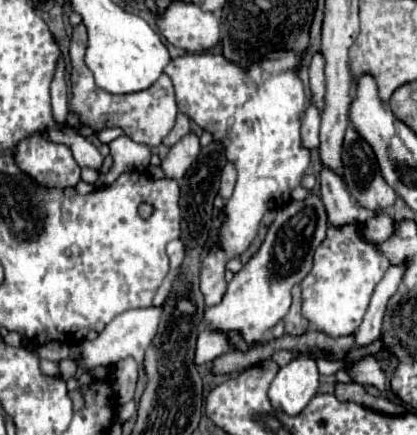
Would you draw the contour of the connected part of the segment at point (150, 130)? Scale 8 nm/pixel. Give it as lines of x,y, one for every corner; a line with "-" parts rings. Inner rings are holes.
78,24
78,26
74,26
74,34
72,34
72,42
70,42
70,60
72,60
70,110
78,112
82,124
88,124
94,132
120,126
126,132
126,136
130,136
138,144
144,144
150,148
162,144
162,140
170,134
170,130
176,122
176,116
178,116
178,106
176,106
174,88
172,88
170,78
166,74
162,74
150,88
134,92
134,94
122,94
122,96
106,94
104,90
100,90
96,86
92,72
84,64
84,52
86,52
86,26

